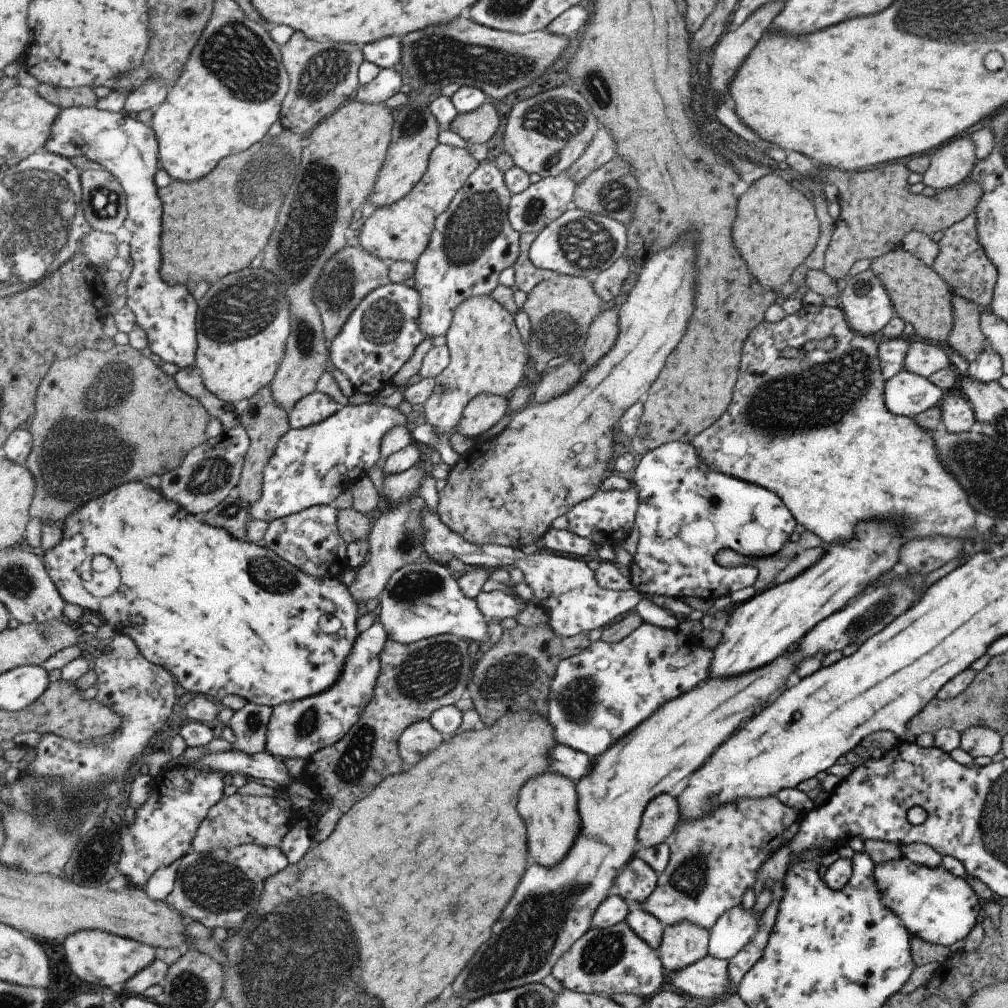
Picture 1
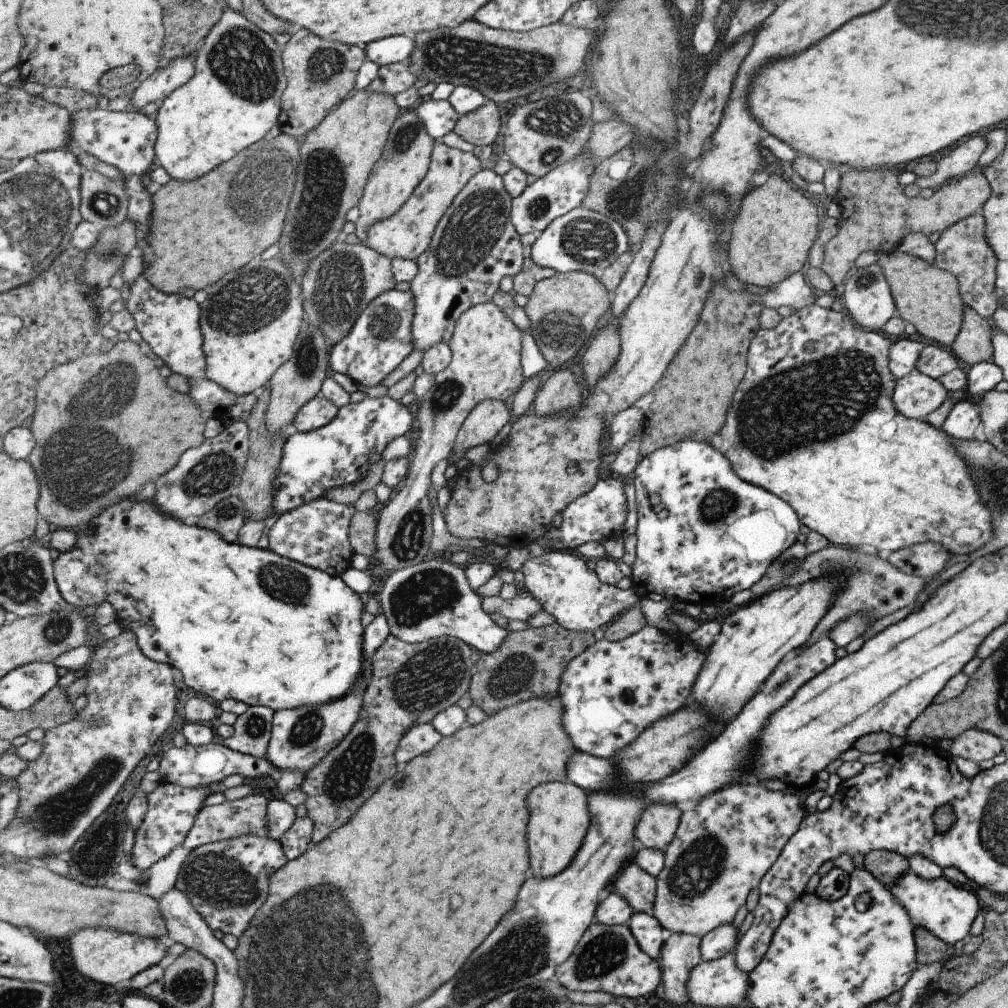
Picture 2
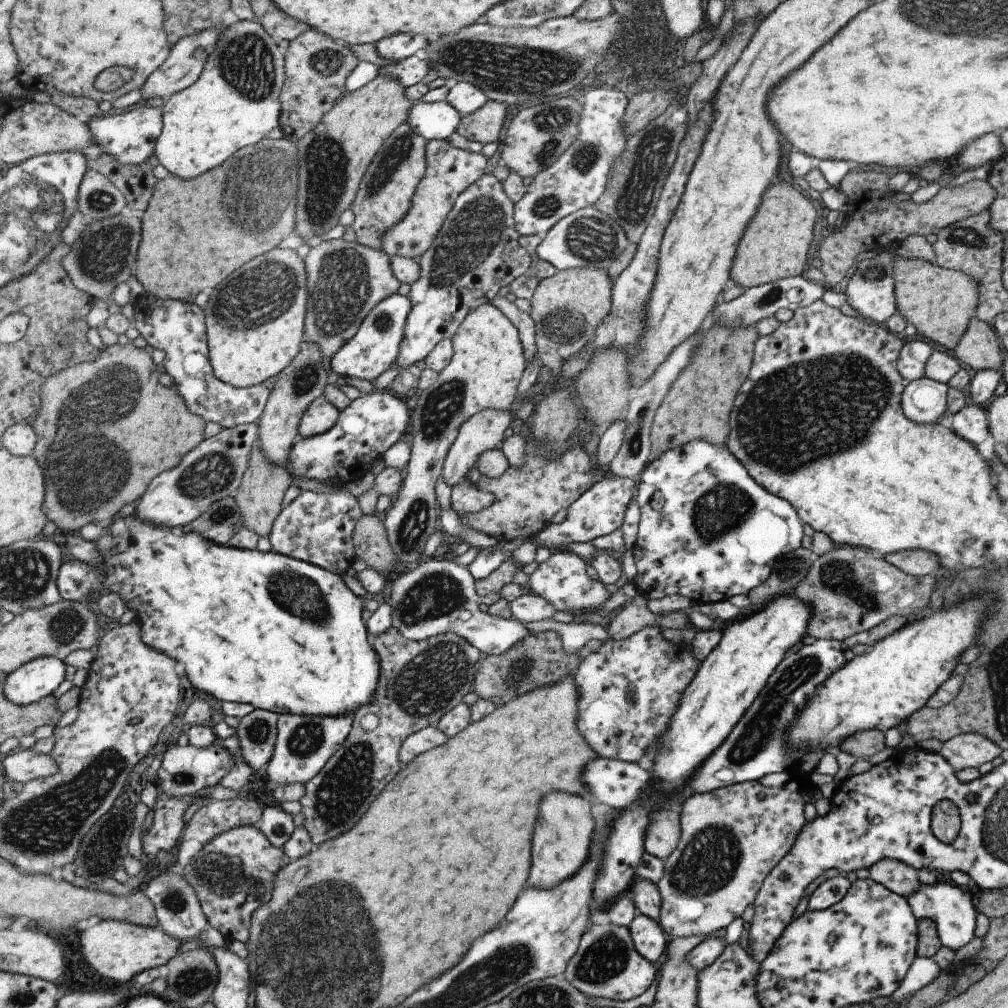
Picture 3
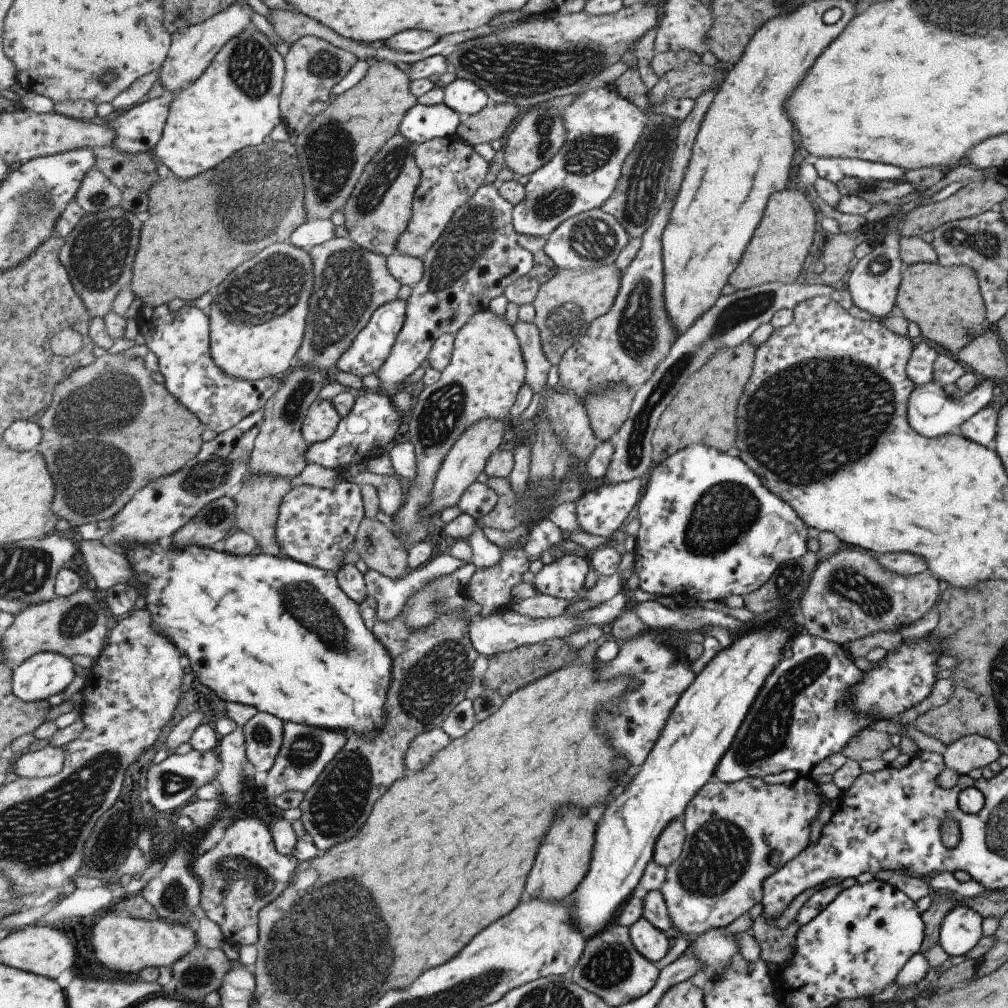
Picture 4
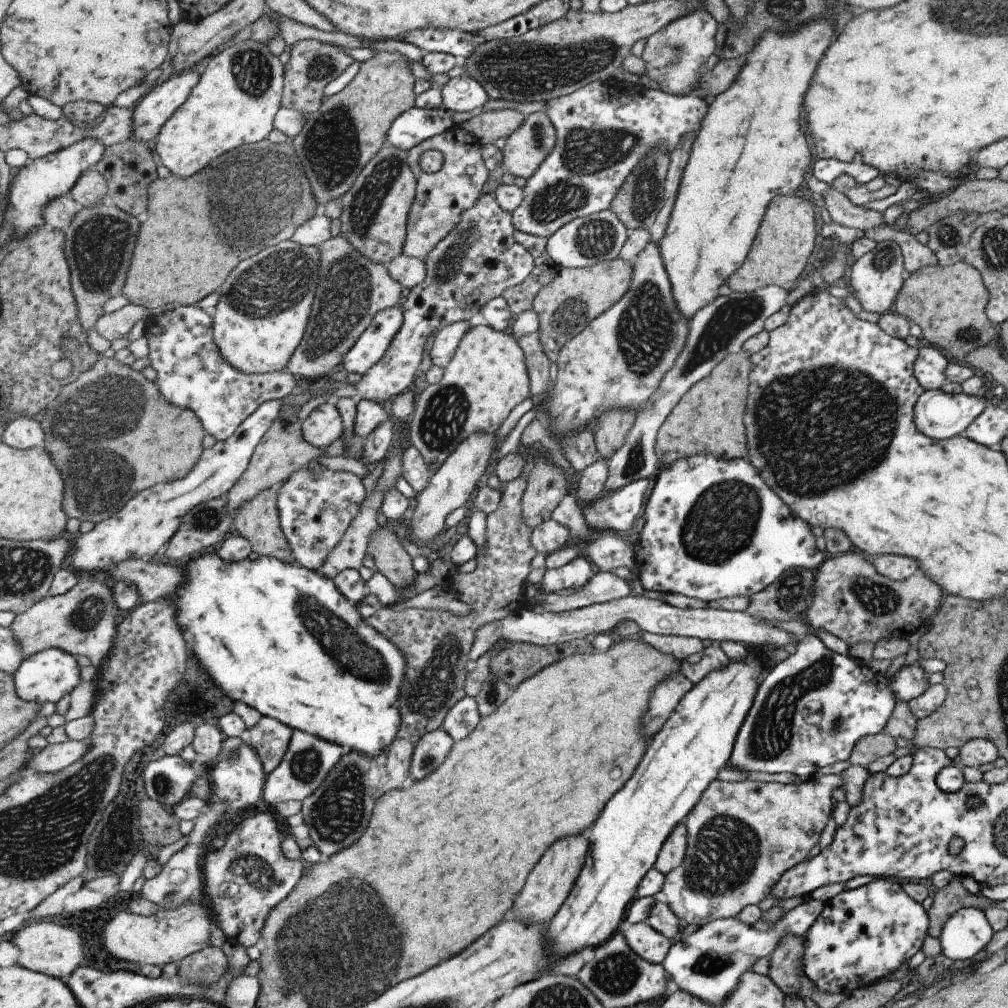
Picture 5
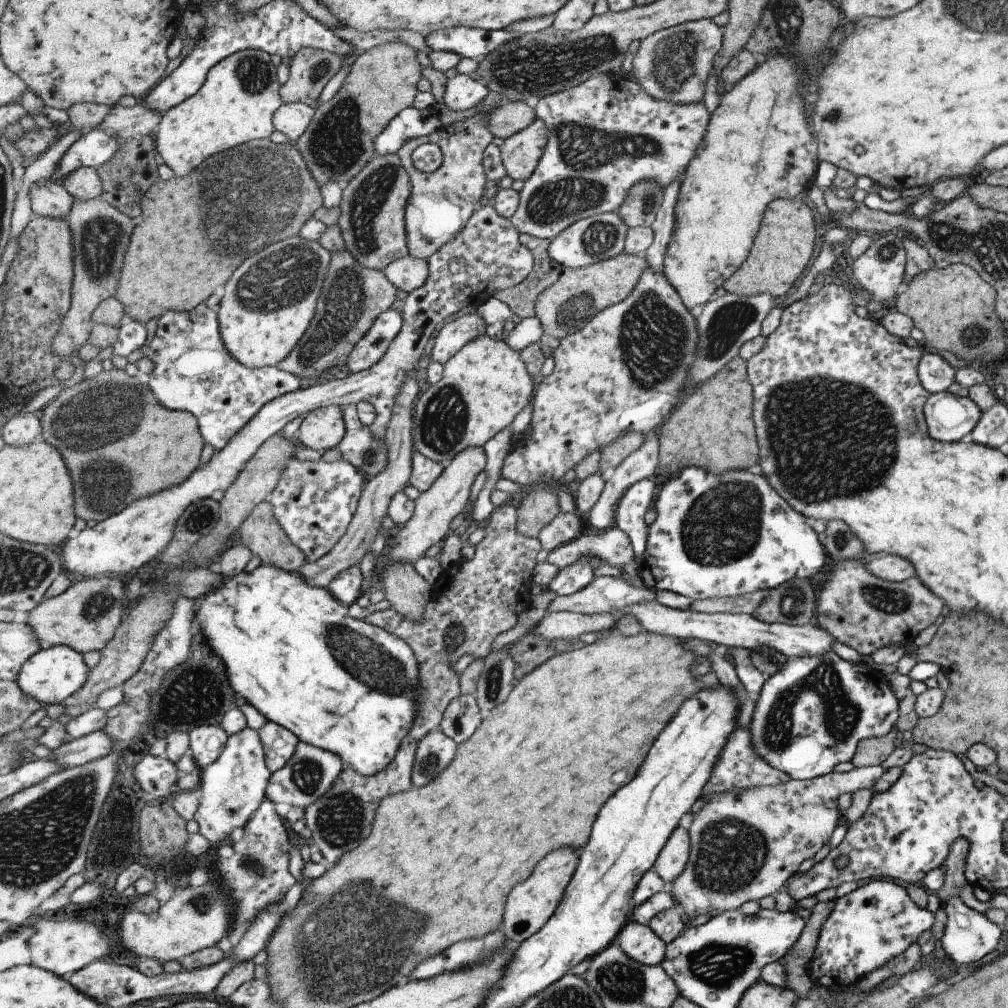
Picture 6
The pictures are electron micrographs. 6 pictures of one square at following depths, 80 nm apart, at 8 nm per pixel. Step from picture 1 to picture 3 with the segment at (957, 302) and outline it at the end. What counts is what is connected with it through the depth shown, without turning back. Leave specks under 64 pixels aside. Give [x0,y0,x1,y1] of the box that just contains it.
[953,317,1001,371]

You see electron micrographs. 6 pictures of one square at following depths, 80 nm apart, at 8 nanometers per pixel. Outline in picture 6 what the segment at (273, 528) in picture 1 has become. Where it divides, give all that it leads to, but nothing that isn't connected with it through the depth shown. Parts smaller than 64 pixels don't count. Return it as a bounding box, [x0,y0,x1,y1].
[271,460,368,563]

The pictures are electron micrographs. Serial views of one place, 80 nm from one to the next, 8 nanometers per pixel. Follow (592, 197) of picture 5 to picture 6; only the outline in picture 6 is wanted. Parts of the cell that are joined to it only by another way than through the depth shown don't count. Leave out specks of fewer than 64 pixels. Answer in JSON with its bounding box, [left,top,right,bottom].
[511,74,708,239]

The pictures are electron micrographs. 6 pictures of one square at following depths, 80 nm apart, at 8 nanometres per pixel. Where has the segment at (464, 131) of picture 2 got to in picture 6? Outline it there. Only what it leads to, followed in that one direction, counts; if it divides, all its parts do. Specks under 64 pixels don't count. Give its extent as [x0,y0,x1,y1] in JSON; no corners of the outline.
[489,101,537,141]

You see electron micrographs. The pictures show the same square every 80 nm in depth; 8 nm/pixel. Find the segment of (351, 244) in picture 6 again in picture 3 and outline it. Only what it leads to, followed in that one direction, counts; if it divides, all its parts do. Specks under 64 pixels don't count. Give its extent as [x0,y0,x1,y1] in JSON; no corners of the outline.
[351,120,429,250]

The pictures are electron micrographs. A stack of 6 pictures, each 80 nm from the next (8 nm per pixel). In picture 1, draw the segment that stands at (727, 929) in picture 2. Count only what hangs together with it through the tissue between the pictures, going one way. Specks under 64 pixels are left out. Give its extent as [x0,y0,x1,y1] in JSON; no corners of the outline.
[707,906,761,961]

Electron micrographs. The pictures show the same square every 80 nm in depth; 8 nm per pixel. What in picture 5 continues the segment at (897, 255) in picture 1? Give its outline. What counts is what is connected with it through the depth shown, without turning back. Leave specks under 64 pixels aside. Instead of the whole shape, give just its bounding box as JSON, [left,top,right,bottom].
[891,262,998,364]

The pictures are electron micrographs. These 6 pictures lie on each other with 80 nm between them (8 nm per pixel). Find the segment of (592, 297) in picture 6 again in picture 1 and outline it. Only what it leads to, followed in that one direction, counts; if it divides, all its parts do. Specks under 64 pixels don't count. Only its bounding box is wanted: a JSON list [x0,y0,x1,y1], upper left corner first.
[524,274,604,369]

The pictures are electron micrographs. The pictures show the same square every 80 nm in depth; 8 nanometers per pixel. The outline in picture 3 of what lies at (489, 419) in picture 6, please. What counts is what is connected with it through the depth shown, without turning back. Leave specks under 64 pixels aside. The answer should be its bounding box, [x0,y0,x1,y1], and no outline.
[382,303,527,567]

